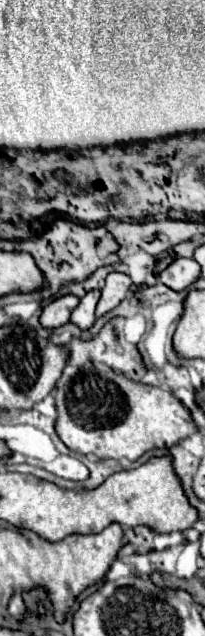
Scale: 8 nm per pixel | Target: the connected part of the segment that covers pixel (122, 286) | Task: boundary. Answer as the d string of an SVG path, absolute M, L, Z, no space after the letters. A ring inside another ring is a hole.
M112 272L108 274L106 278L106 286L102 290L102 296L100 296L100 302L98 302L98 308L96 308L96 316L104 316L106 312L114 310L128 294L132 286L132 280L130 276L126 274L120 274L120 272Z

